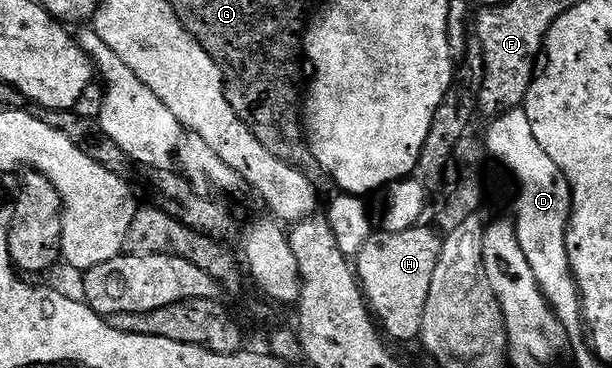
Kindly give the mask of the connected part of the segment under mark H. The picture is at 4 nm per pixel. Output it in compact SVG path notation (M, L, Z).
M421 228L396 233L372 232L357 256L357 276L363 296L382 332L392 342L411 341L414 337L416 340L423 332L425 299L429 299L433 271L443 250L443 237L434 228Z

